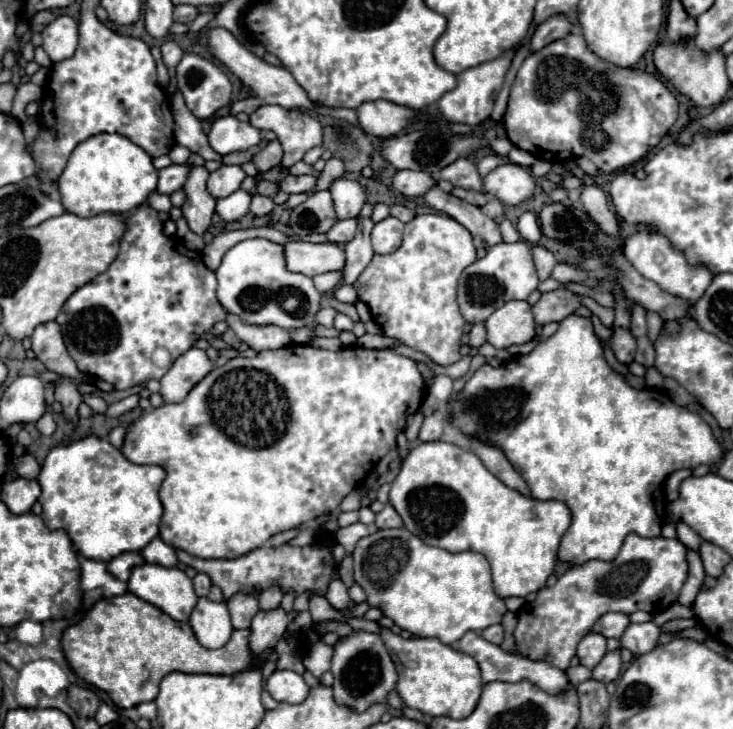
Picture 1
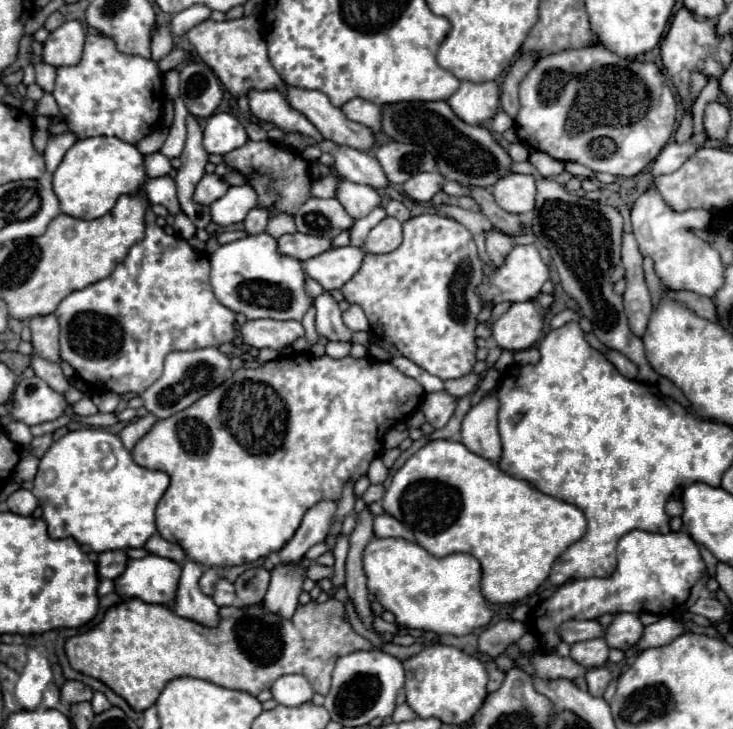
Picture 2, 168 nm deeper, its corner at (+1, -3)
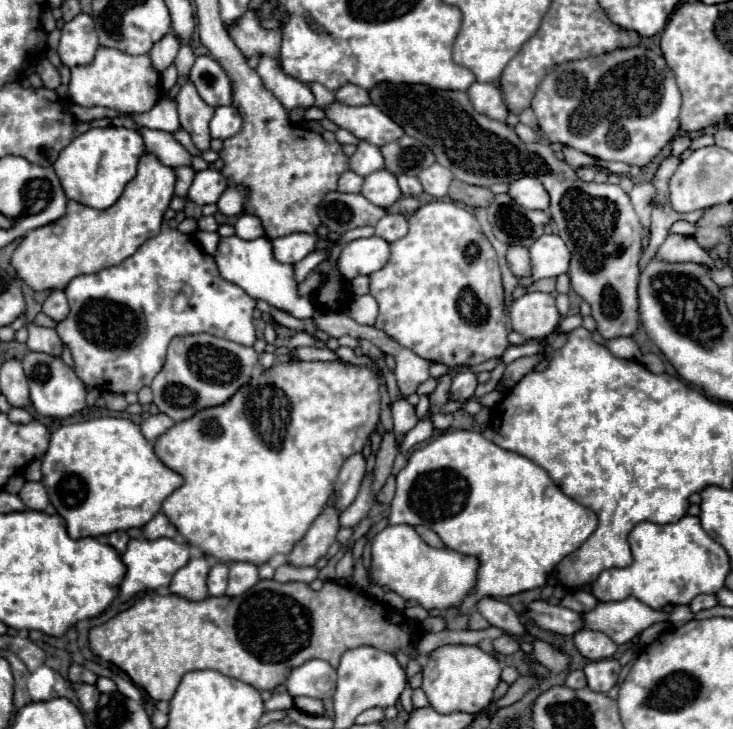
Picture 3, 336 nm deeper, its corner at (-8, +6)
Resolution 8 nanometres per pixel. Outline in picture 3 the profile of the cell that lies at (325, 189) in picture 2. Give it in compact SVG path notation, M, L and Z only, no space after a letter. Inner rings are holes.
M344 171L344 175L340 175L338 179L338 189L344 193L358 193L362 187L362 177L356 175L354 171Z

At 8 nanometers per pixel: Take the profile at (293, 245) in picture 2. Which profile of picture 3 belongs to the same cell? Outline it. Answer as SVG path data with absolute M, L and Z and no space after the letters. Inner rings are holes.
M292 233L280 239L272 241L274 247L274 257L282 263L298 263L300 259L304 259L310 251L316 249L318 239L330 239L338 241L340 236L334 233L328 235L314 235L314 233Z

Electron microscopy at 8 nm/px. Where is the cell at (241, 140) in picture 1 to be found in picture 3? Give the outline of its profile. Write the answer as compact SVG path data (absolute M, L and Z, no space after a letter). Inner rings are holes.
M228 105L228 107L218 107L212 121L210 121L210 135L214 139L230 139L232 135L238 135L242 127L242 119L240 113L236 111L236 107Z

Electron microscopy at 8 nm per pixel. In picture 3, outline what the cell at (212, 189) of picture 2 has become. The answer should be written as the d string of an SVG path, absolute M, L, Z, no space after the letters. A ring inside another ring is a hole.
M204 169L196 173L194 183L188 191L188 199L192 199L198 205L216 203L226 187L228 187L228 181L224 179L224 175L220 175L218 169Z

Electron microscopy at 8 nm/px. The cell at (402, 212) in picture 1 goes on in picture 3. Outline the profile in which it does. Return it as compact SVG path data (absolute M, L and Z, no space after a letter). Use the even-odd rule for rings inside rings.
M402 197L402 199L398 201L398 205L400 205L400 211L402 211L406 217L410 217L410 215L420 207L420 203L418 203L416 197Z

